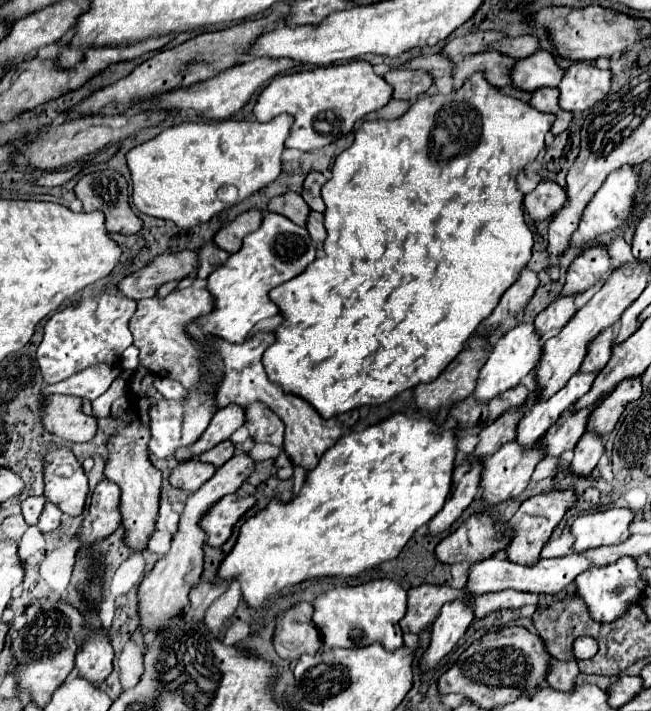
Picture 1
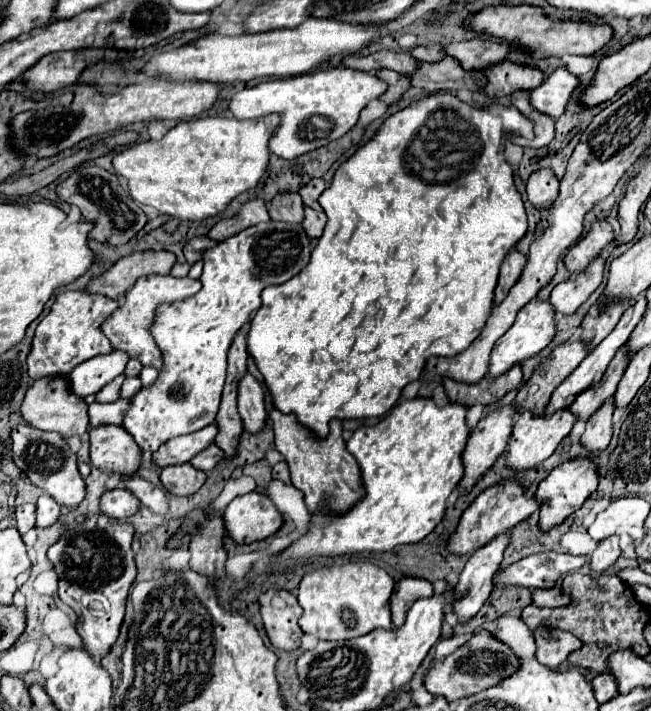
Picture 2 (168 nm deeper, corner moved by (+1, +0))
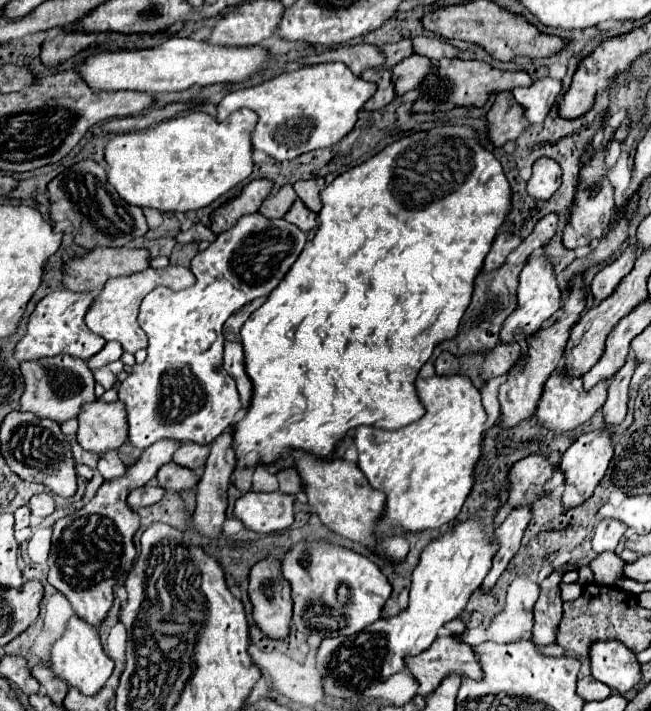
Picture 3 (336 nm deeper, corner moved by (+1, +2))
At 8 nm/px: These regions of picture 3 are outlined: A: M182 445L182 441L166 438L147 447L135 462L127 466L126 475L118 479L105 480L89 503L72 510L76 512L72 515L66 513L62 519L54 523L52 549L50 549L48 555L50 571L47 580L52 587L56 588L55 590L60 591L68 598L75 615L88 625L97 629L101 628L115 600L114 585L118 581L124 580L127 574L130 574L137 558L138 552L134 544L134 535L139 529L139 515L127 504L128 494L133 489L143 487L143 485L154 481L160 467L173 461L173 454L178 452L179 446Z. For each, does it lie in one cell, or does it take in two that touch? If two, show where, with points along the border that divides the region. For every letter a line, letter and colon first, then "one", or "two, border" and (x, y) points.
A: one

